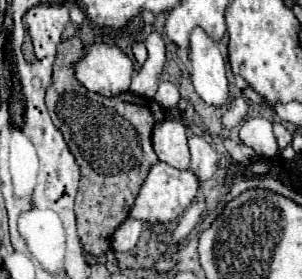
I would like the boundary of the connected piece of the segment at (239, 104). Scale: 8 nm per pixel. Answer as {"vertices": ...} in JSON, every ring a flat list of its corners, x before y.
{"vertices":[[243,96,232,100,226,113,222,117,223,125,228,129,240,125,247,111,248,104]]}

